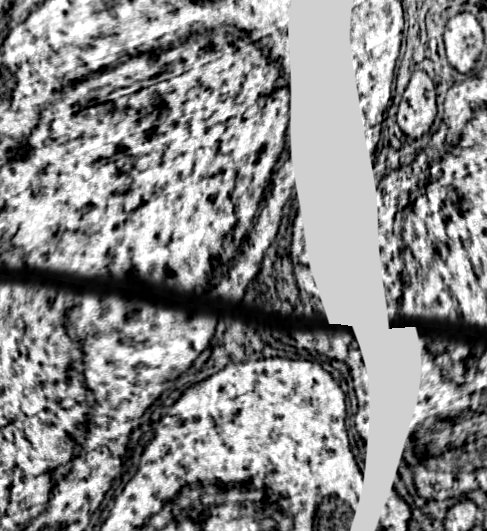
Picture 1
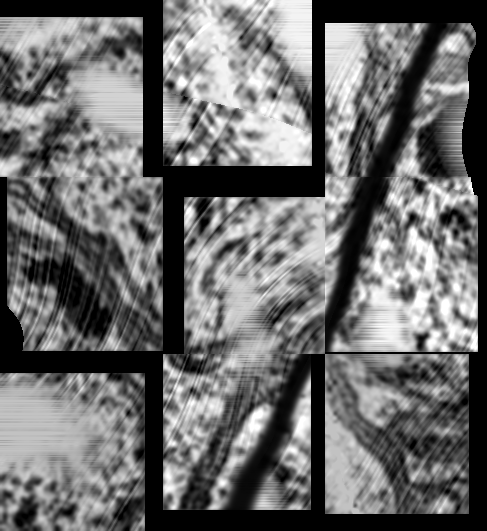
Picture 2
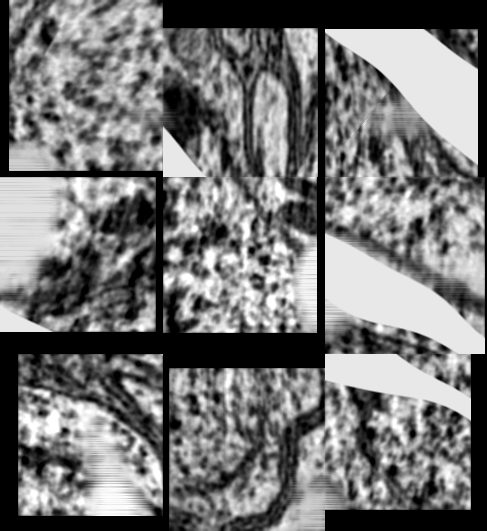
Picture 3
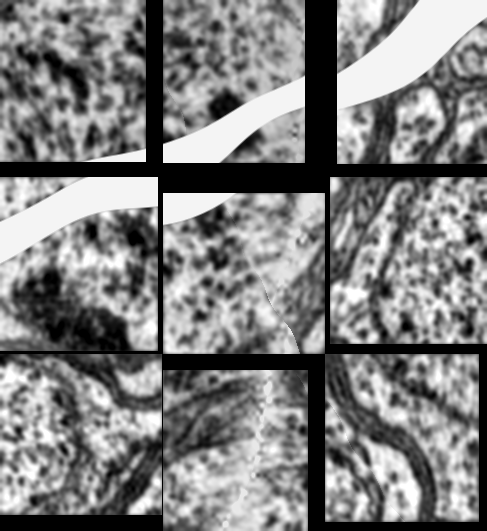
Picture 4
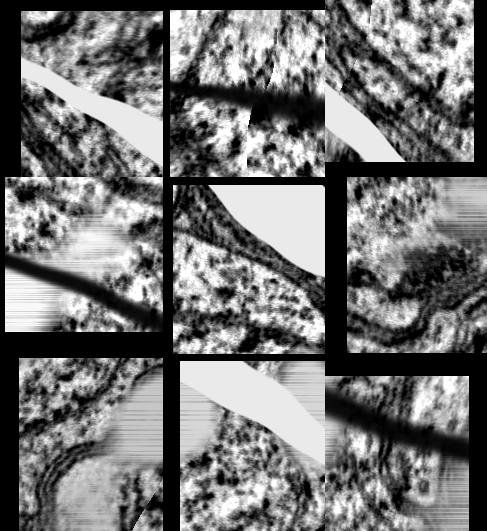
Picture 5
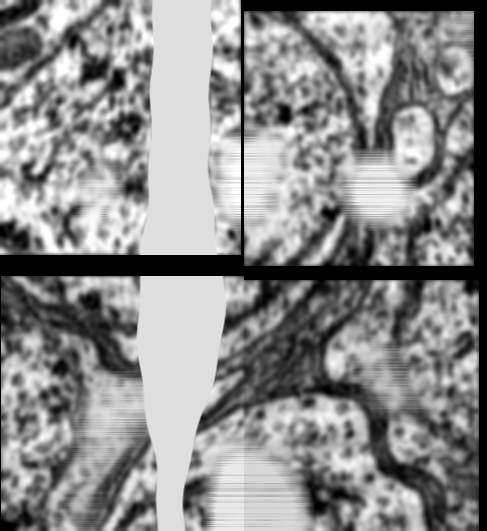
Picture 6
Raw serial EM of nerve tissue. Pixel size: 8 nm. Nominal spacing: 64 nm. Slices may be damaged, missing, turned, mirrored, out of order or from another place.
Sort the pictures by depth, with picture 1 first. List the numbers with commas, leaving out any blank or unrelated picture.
1, 2, 6, 3, 5, 4

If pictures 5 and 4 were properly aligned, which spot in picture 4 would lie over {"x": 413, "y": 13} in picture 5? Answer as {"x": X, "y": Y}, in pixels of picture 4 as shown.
{"x": 237, "y": 281}

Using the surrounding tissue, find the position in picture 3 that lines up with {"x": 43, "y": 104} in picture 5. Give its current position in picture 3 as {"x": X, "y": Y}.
{"x": 329, "y": 445}

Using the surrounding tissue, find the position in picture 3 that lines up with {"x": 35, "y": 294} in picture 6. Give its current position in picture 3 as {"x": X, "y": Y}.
{"x": 115, "y": 256}

